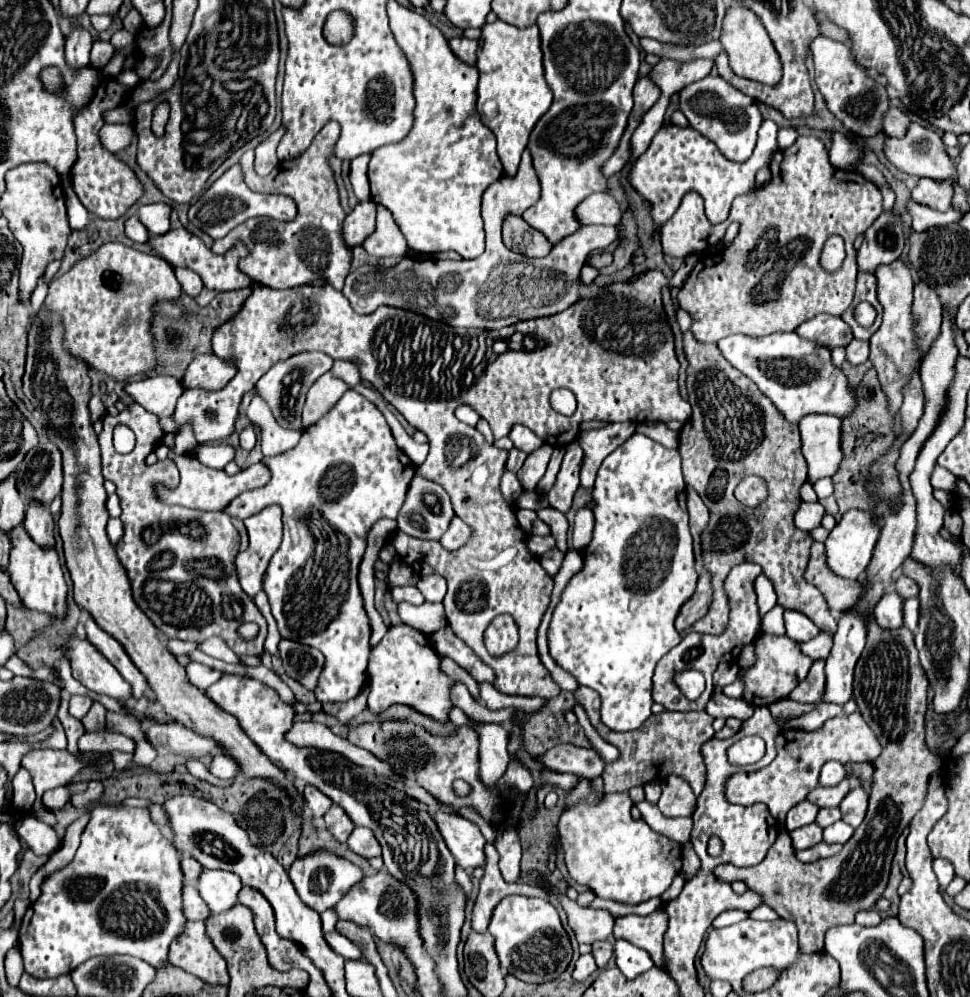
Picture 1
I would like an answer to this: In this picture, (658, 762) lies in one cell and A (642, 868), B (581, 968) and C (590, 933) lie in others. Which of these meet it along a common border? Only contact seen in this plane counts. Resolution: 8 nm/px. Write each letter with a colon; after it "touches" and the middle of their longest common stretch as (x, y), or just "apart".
A: touches (616, 791)
B: apart
C: apart

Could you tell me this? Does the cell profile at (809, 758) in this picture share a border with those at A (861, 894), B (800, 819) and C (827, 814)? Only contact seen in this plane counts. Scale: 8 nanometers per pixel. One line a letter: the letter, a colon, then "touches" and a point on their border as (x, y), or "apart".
A: touches (872, 731)
B: touches (791, 809)
C: apart

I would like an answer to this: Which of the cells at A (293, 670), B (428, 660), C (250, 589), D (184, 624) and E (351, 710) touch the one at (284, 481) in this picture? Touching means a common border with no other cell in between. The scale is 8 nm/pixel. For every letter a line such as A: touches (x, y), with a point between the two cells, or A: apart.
A: touches (316, 649)
B: touches (367, 666)
C: touches (281, 535)
D: touches (227, 513)
E: touches (345, 701)

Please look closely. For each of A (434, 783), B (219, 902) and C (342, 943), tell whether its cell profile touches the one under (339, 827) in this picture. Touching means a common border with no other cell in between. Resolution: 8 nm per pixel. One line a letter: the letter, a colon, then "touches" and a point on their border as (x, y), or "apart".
A: apart
B: apart
C: apart

